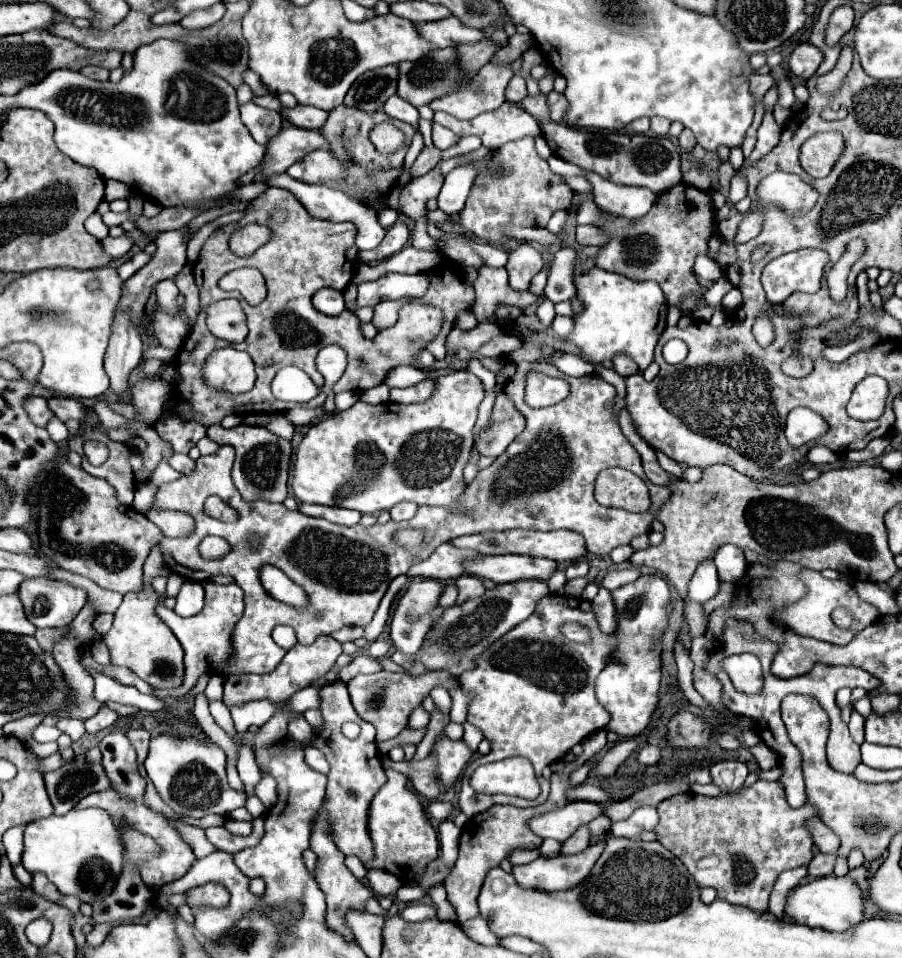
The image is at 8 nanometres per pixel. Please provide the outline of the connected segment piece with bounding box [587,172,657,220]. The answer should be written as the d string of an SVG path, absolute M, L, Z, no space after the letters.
M593 172L587 174L587 180L593 184L597 206L613 216L623 216L629 220L641 218L651 210L651 206L657 200L657 194L651 192L649 188L611 184L609 180Z

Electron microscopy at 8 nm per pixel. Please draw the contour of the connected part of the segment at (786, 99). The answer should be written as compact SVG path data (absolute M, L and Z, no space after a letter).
M789 80L779 82L777 88L779 88L779 104L785 106L785 108L791 108L795 104L795 94L793 94L793 88L791 88Z

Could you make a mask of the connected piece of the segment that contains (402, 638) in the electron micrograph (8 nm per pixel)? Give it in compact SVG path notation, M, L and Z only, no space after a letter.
M431 578L413 580L399 600L391 620L393 646L405 656L417 654L425 634L431 630L431 612L439 606L443 582Z

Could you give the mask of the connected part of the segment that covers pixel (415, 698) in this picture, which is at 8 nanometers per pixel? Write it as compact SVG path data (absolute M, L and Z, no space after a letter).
M375 672L369 676L355 676L347 682L347 690L353 702L355 712L361 716L361 720L369 722L377 730L377 740L389 740L395 738L409 722L409 714L413 708L421 706L423 698L435 688L443 686L445 690L455 690L459 688L459 678L451 676L449 672L425 672L419 676L411 674L395 674L395 672Z

